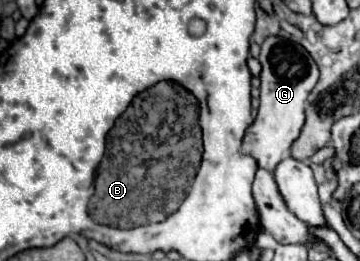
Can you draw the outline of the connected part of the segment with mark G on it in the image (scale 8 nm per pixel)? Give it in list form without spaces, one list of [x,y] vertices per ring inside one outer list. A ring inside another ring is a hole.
[[[281,36],[265,38],[265,42],[261,44],[259,62],[263,66],[259,76],[261,106],[255,122],[247,130],[243,150],[253,158],[257,158],[259,168],[273,172],[275,166],[289,156],[291,144],[299,138],[305,120],[305,100],[319,80],[319,68],[315,66],[315,60],[311,58],[311,54],[307,54],[307,50],[301,44],[285,40]]]

